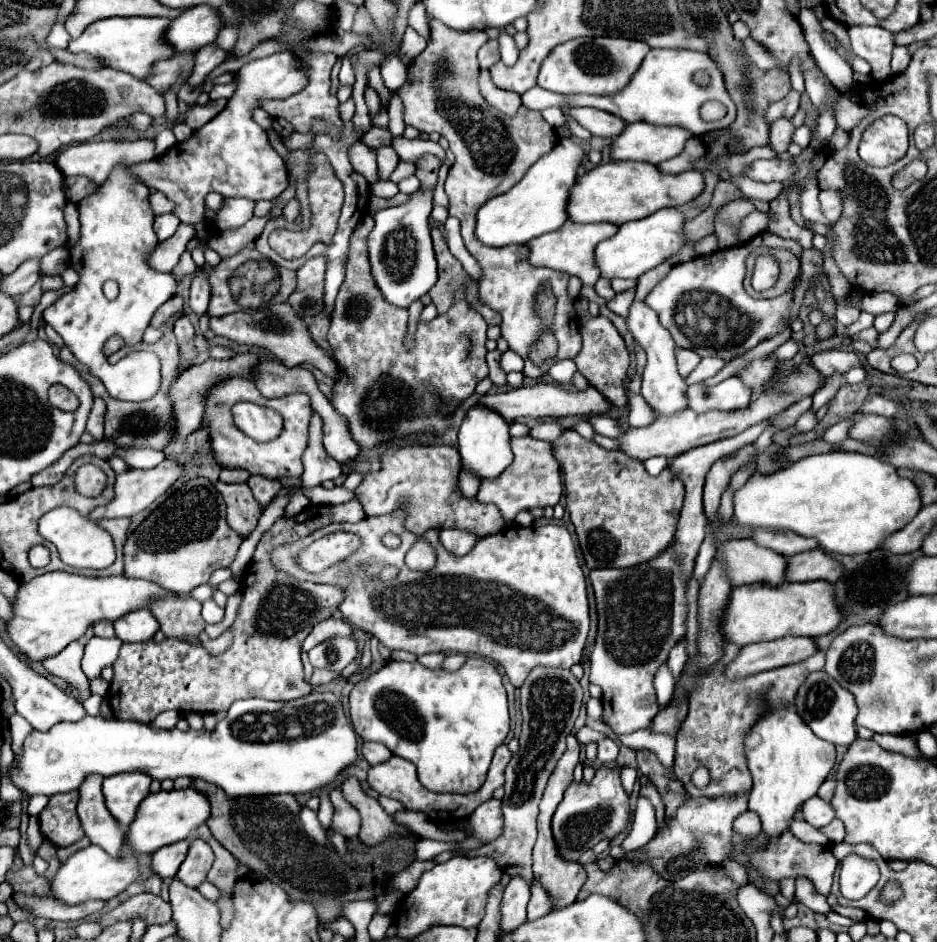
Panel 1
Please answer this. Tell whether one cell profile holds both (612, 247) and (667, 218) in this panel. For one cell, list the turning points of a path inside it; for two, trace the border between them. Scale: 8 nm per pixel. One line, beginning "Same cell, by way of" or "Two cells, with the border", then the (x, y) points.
Same cell, by way of (639, 232)

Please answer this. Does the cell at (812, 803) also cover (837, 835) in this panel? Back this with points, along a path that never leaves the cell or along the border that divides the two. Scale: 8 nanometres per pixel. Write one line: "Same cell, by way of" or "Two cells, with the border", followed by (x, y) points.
Two cells, with the border (820, 829), (827, 826), (827, 824), (829, 824), (829, 822), (832, 822), (836, 817)

